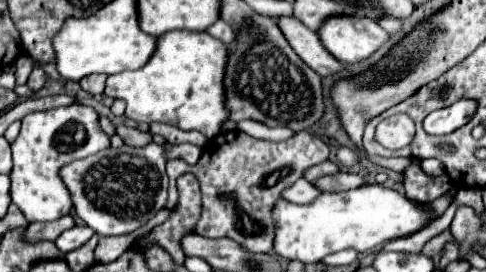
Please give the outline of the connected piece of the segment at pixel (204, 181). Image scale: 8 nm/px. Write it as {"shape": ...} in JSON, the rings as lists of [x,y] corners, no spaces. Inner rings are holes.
{"shape":[[[242,131],[220,133],[210,139],[202,157],[194,166],[180,159],[172,159],[166,165],[169,187],[166,208],[172,209],[178,201],[176,180],[184,173],[194,173],[202,189],[202,217],[194,233],[204,237],[230,237],[240,245],[246,245],[254,253],[270,253],[274,243],[276,223],[272,219],[274,205],[282,199],[282,191],[288,189],[296,179],[304,175],[306,169],[326,161],[330,155],[330,145],[308,131],[298,131],[286,141],[266,141],[254,139]]]}

